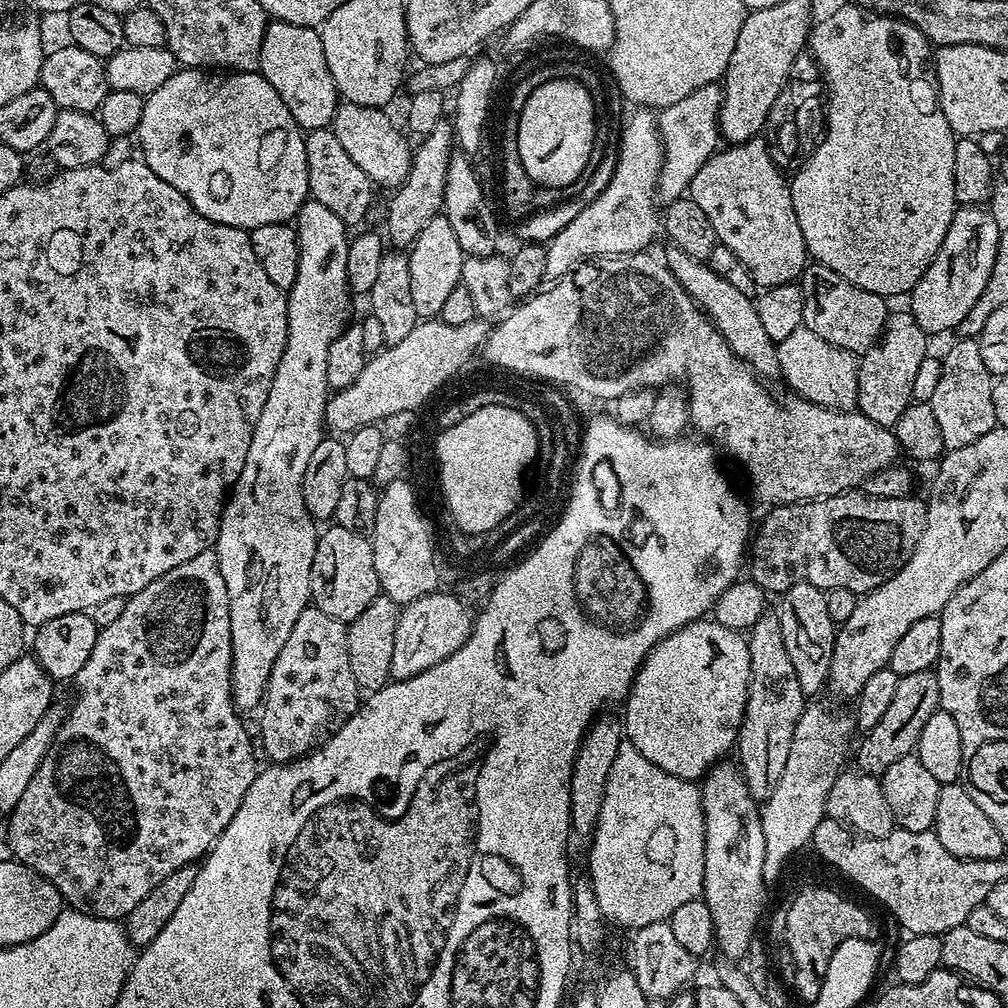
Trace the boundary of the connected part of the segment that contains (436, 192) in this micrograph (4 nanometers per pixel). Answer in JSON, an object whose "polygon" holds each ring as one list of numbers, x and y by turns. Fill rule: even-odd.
{"polygon":[[441,122,415,145,410,170,399,188,391,193,392,201,389,202,388,213,384,216,388,223,387,239,391,243,393,240,397,249,407,249,418,238,422,226,427,226,430,218,441,215,446,190,446,166,454,151,453,144,451,123]]}

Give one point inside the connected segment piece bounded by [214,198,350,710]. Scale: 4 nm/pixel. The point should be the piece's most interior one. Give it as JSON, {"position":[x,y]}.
{"position":[266,541]}

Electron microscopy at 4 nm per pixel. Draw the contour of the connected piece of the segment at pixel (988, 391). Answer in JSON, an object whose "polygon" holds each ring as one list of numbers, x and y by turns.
{"polygon":[[976,338,957,341,949,346,948,353,940,360,942,378,938,378,938,387,934,389,934,398,930,402,934,419,942,430,942,442,948,450,970,446,970,442,978,442,982,434,990,434,990,430,998,427,994,414,994,377,986,370,986,362,982,362,980,341]]}

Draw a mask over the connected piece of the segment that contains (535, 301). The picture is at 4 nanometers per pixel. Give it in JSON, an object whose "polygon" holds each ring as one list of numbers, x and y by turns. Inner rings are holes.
{"polygon":[[645,250,643,252,623,252,617,256,598,256,571,268,566,275,561,276,559,280,551,281,543,290,521,299,517,303,520,305,516,309,513,307,500,321,505,320,497,328,495,325,489,331,488,339,484,341,482,356,485,356,490,363,505,368,508,374,532,377,535,380,547,381,551,385,563,386,565,389,577,388,578,391,585,392,588,396,597,396,604,402,614,401,628,391,636,391,642,388,660,390,673,382,680,382,676,380,684,380,685,385,683,384,683,387,686,389,688,398,688,419,691,427,693,429,696,427,700,431,697,433,701,437,715,442,721,449,724,447,738,463,744,464,744,472,748,475,749,482,752,483,753,494,762,503,768,504,767,506,796,504,800,500,818,500,821,496,836,496,839,492,855,489,870,474,882,470,887,464,897,463,898,445,895,431,892,428,884,428,878,422,870,422,870,418,863,416,860,411,823,408,821,404,816,404,813,400,801,399,795,394,789,395,790,398,785,404,779,404,764,389,765,381,757,376,752,371,752,367,730,348,726,338,722,338,722,334,712,325,712,321,708,319,700,305,676,281,674,274,668,269,663,259,656,257,655,260,650,253,651,251]]}

